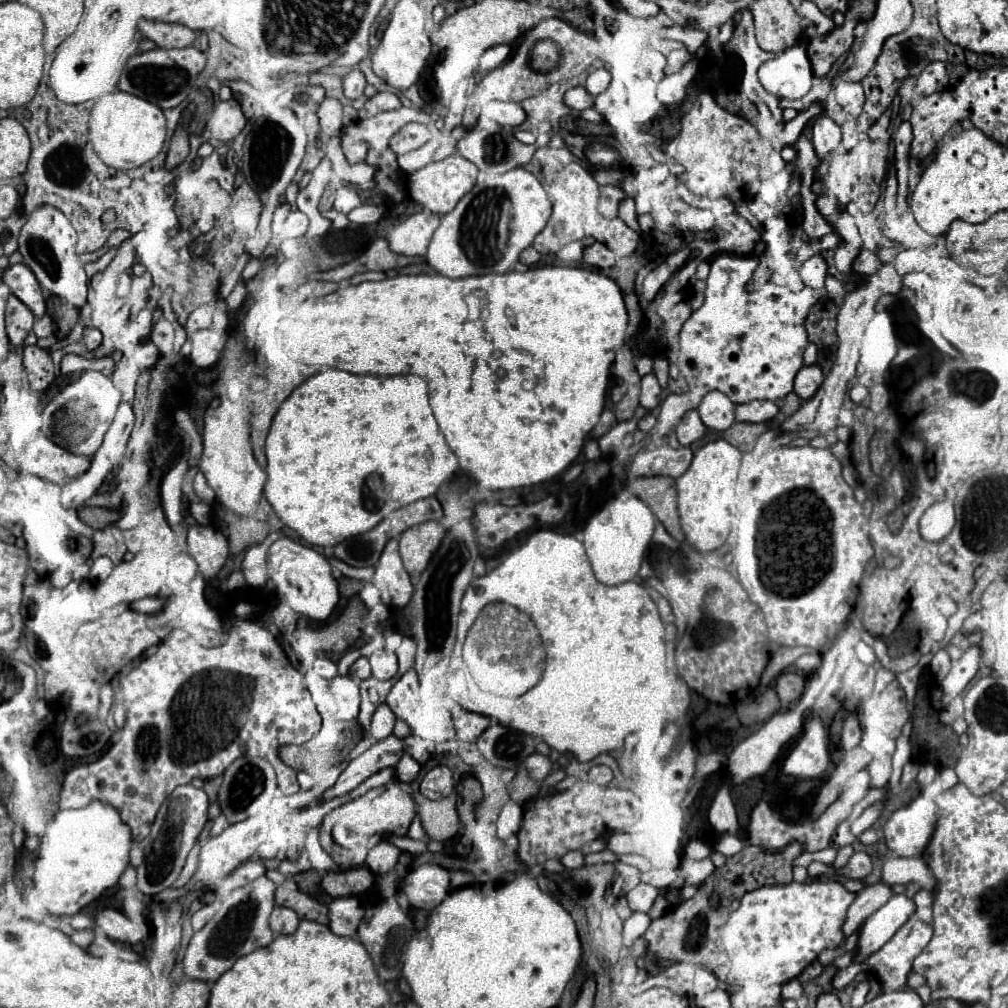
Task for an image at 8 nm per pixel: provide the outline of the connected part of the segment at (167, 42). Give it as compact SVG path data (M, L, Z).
M139 21L139 31L143 37L155 41L163 49L173 49L173 47L189 47L195 41L195 33L187 29L185 25L175 25L175 23L161 23L161 21Z

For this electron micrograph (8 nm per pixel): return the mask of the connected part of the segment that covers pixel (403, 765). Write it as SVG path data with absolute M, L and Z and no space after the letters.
M405 753L395 767L395 779L399 783L411 783L417 777L417 773L419 773L419 763Z

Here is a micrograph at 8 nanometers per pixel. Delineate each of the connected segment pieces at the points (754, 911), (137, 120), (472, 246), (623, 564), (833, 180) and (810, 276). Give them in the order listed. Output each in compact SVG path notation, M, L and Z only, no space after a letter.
M863 851L853 853L845 867L835 869L833 865L811 863L807 873L811 883L791 881L787 885L765 885L743 895L737 911L731 913L725 933L723 947L731 963L735 963L747 977L763 983L787 983L801 975L801 971L817 959L823 949L839 947L845 941L843 921L849 905L857 893L851 893L839 881L819 881L819 877L843 875L853 881L863 881L873 871L871 857Z
M125 91L101 97L89 117L89 141L99 159L113 169L135 169L157 157L165 143L165 117L161 107Z
M523 167L511 169L503 175L479 179L475 187L457 203L457 207L441 217L441 225L433 233L429 251L427 251L427 263L441 275L459 279L469 275L485 275L485 273L505 273L511 269L511 265L519 259L521 251L527 249L535 235L547 225L551 217L551 201L547 193L543 191L543 185L535 175L525 171Z
M629 497L625 501L613 499L599 513L595 513L583 529L583 545L595 577L605 585L619 585L637 577L645 549L651 543L655 529L655 517L651 509L639 499Z
M851 153L835 155L829 161L829 171L825 177L825 187L831 191L831 195L837 197L837 201L845 207L851 201L853 185L857 183L855 175L855 159Z
M815 255L801 265L799 273L801 273L801 279L807 287L823 289L823 283L825 283L825 277L827 277L827 263L823 261L821 255Z

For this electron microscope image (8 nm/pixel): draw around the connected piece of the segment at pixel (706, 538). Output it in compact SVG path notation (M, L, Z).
M725 439L709 441L699 451L695 451L691 467L677 479L681 527L685 531L687 541L699 551L715 551L727 539L731 527L731 513L723 503L729 503L735 495L733 491L737 483L741 457L743 453Z

